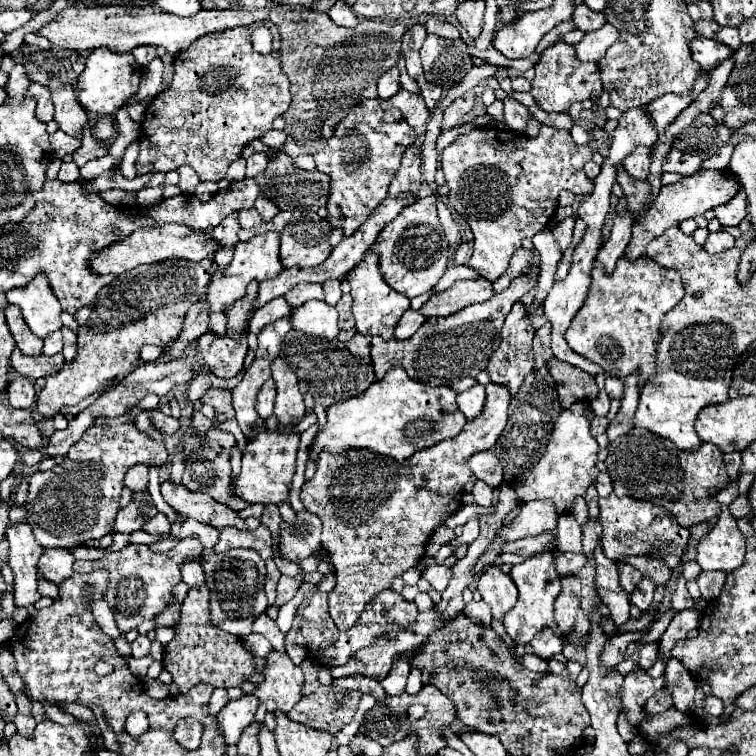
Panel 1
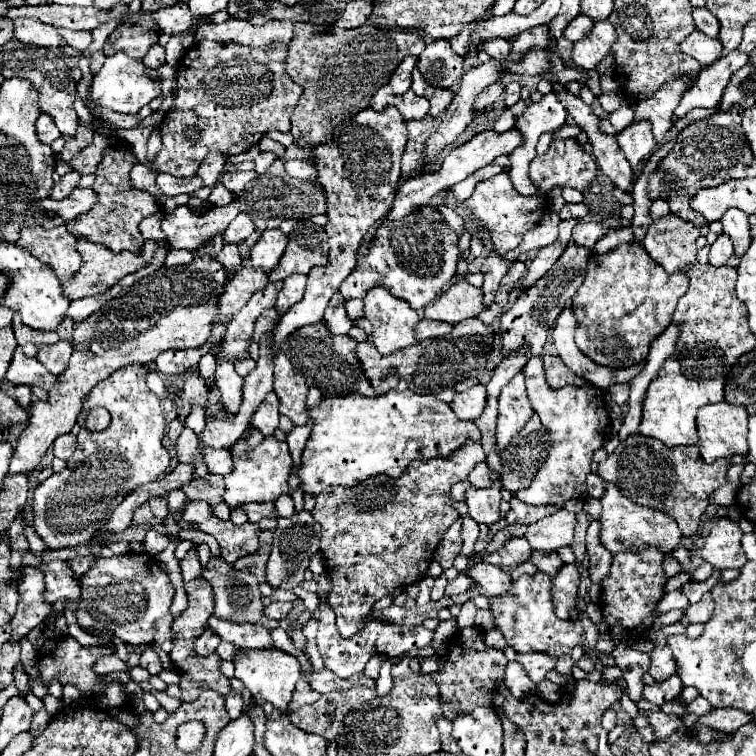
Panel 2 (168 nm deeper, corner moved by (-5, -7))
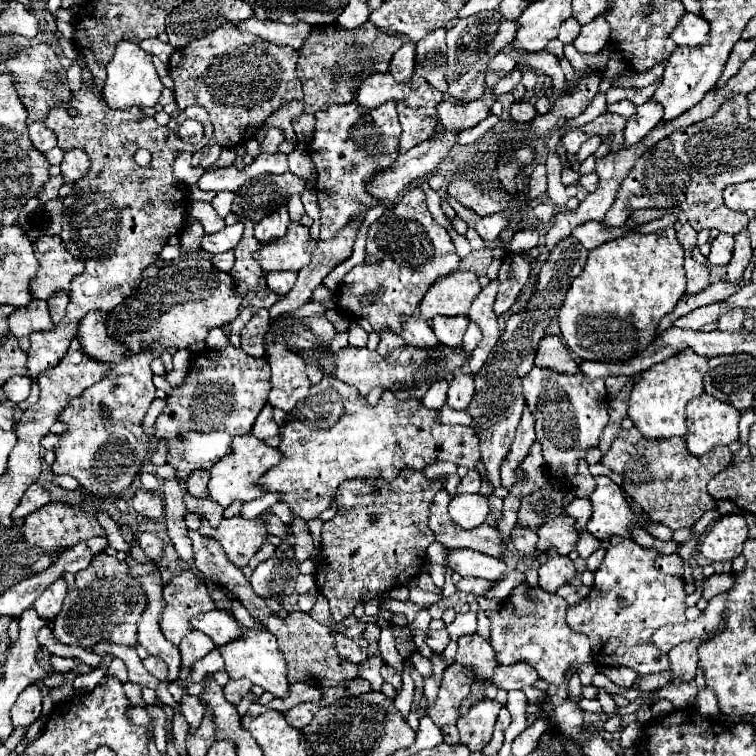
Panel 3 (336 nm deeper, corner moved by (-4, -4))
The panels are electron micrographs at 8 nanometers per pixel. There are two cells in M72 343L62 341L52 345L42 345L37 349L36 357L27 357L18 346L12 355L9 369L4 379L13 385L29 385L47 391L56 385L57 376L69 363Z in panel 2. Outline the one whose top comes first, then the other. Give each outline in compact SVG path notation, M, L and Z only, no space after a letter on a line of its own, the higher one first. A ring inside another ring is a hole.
M62 341L52 345L42 345L37 349L36 358L52 375L59 375L67 369L72 352L72 343Z
M18 346L12 355L5 380L13 385L29 385L47 391L56 385L57 376L49 373L36 357L27 357L22 347Z

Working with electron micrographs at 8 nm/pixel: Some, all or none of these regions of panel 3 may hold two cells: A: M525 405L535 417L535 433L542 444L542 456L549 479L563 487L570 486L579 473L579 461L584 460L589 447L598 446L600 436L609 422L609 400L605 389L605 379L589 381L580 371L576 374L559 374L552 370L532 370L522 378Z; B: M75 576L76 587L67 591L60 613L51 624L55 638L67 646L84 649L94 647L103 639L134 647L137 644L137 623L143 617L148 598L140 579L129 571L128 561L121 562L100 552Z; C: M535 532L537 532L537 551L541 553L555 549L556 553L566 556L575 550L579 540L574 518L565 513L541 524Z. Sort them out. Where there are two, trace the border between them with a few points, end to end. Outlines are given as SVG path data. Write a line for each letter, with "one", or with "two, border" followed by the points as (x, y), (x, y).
A: one
B: one
C: one

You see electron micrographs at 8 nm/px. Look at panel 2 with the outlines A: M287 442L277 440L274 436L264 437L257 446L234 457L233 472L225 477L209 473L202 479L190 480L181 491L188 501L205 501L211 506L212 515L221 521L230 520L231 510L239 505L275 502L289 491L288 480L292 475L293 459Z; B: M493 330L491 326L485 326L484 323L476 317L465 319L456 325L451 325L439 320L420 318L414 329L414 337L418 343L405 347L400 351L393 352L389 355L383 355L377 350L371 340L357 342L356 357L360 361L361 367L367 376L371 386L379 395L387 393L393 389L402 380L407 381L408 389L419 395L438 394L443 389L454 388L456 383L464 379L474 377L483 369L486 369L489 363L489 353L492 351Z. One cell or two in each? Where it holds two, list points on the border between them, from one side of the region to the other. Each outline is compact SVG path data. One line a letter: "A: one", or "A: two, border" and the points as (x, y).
A: two, border (224, 477), (222, 500), (231, 509)
B: two, border (454, 325), (445, 336), (427, 337), (418, 341)

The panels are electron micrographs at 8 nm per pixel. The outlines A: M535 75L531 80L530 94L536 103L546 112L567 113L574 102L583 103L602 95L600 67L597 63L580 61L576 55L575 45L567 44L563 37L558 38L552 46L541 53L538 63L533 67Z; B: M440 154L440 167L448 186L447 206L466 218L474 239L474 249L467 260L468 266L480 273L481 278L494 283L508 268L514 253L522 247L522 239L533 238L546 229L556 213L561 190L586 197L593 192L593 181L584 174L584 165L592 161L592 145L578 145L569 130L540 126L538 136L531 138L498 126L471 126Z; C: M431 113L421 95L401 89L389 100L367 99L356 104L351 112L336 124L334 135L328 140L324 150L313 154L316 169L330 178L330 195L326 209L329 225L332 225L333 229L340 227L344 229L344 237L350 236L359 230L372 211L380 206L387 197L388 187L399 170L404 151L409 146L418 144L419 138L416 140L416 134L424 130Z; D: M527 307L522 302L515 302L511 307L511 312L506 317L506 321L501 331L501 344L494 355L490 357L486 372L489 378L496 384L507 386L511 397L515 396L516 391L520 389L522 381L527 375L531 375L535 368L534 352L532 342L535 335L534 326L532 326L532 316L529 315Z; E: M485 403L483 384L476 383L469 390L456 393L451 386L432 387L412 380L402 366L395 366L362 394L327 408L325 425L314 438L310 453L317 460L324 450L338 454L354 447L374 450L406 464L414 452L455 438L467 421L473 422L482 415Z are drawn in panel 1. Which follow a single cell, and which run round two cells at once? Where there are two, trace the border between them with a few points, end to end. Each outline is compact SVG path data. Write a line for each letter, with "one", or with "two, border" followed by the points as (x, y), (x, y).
A: one
B: one
C: two, border (380, 100), (381, 107), (397, 109), (402, 117), (418, 130)
D: one
E: two, border (458, 393), (456, 404), (467, 420)

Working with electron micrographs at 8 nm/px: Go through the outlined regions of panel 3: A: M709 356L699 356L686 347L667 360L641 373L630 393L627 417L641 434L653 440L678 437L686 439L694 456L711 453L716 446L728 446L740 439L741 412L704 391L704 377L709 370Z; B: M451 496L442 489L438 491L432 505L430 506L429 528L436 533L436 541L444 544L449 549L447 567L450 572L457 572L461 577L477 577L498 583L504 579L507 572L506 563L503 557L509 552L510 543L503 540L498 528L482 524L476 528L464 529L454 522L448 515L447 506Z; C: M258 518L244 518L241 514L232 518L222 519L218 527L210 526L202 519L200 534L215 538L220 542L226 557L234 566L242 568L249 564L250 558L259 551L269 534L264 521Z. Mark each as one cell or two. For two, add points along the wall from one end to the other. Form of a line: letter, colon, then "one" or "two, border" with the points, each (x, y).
A: two, border (705, 393), (694, 397), (685, 406), (687, 425), (685, 438)
B: two, border (449, 549), (476, 549), (502, 559)
C: one

